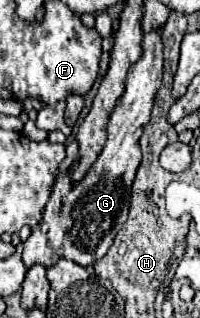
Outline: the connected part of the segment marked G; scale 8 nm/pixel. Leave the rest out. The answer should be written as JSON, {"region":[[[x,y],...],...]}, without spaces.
{"region":[[[150,30],[142,38],[142,56],[128,70],[126,92],[116,104],[112,118],[106,126],[106,146],[100,152],[98,160],[92,164],[90,172],[78,182],[70,182],[70,172],[64,172],[54,186],[54,192],[44,208],[44,218],[38,226],[32,228],[30,238],[24,242],[22,264],[30,268],[32,264],[52,266],[60,258],[68,258],[80,266],[96,264],[112,246],[114,236],[118,234],[124,218],[128,216],[128,194],[132,180],[140,166],[140,146],[138,140],[142,130],[150,122],[150,110],[154,106],[156,92],[162,86],[164,72],[164,46],[162,32]]]}

